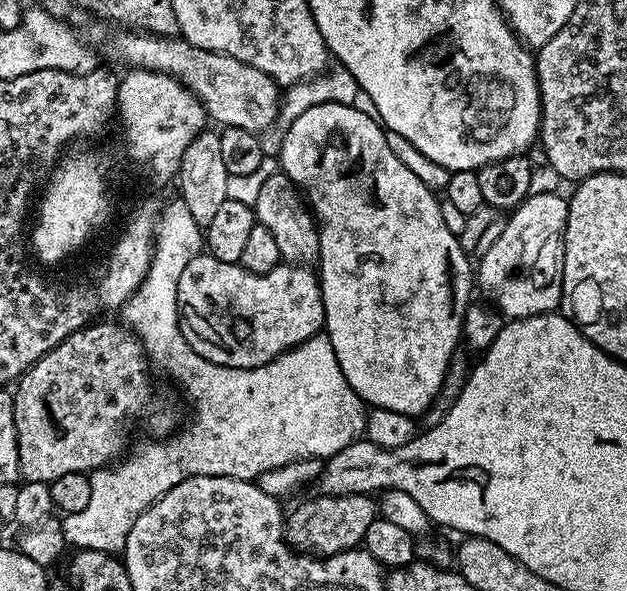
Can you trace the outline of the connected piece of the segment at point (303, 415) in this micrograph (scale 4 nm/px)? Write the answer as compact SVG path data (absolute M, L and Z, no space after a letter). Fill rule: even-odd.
M173 197L165 207L161 206L158 211L158 218L156 221L156 242L152 244L150 269L146 273L142 285L138 285L138 289L124 302L122 308L122 314L124 314L124 319L122 318L123 326L127 327L128 330L139 339L141 345L144 346L144 354L148 356L149 364L151 364L157 372L160 370L162 374L169 375L169 377L184 390L185 397L192 402L192 424L190 424L185 431L180 431L177 435L172 435L169 439L162 440L161 443L140 443L136 448L133 446L131 448L131 451L133 450L132 456L130 456L130 451L130 454L123 461L117 462L115 465L100 467L96 471L91 472L90 501L87 502L86 509L83 509L81 512L65 514L62 519L64 537L69 548L100 550L111 553L123 552L124 546L126 545L126 537L130 533L134 521L138 521L138 517L142 512L147 511L150 505L154 505L166 493L170 493L170 489L174 489L174 485L182 485L182 481L186 481L190 477L209 475L210 477L234 477L235 479L250 479L254 481L260 474L265 473L266 470L278 469L279 466L288 465L299 459L320 459L327 461L334 453L346 449L346 445L355 443L357 439L365 434L365 427L368 419L366 405L358 397L358 393L354 393L354 389L350 389L346 377L342 377L342 368L338 365L338 357L334 357L334 345L330 345L327 334L321 333L318 335L311 335L305 343L300 343L296 347L291 347L289 351L284 351L277 359L272 359L269 363L262 365L261 367L223 367L217 363L211 363L209 359L203 359L198 353L194 353L194 349L190 349L190 345L186 341L186 337L180 328L178 281L182 278L182 273L185 271L186 265L190 265L190 261L194 261L194 257L198 257L202 254L202 248L204 246L204 231L198 229L193 214L187 211L184 200L179 197Z

